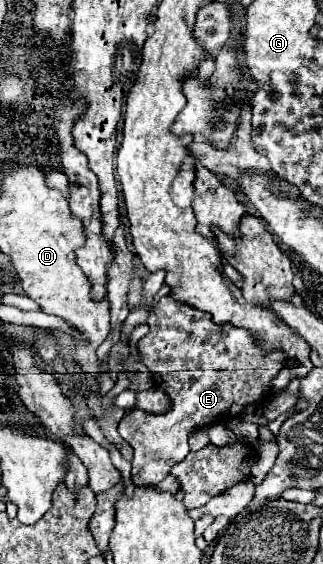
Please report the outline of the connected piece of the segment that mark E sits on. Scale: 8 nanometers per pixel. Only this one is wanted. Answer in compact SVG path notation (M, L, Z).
M163 296L155 308L151 310L151 316L147 320L149 334L137 342L141 362L151 370L155 376L155 382L159 388L165 390L165 394L171 398L171 410L165 414L147 414L139 408L129 410L121 424L119 434L125 438L133 450L133 482L137 486L155 486L159 484L171 470L173 464L181 462L187 454L187 438L191 430L203 428L203 424L221 424L227 418L235 418L241 412L245 412L247 406L261 406L269 392L269 382L279 374L281 362L285 362L285 354L261 354L257 350L257 342L249 338L249 330L237 330L235 326L217 326L209 314L185 304L177 302L173 296Z

